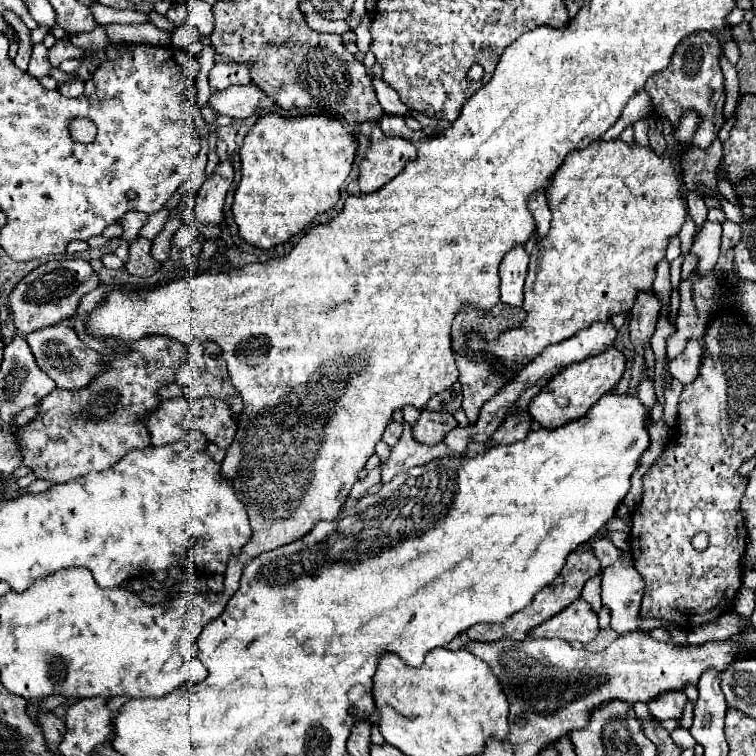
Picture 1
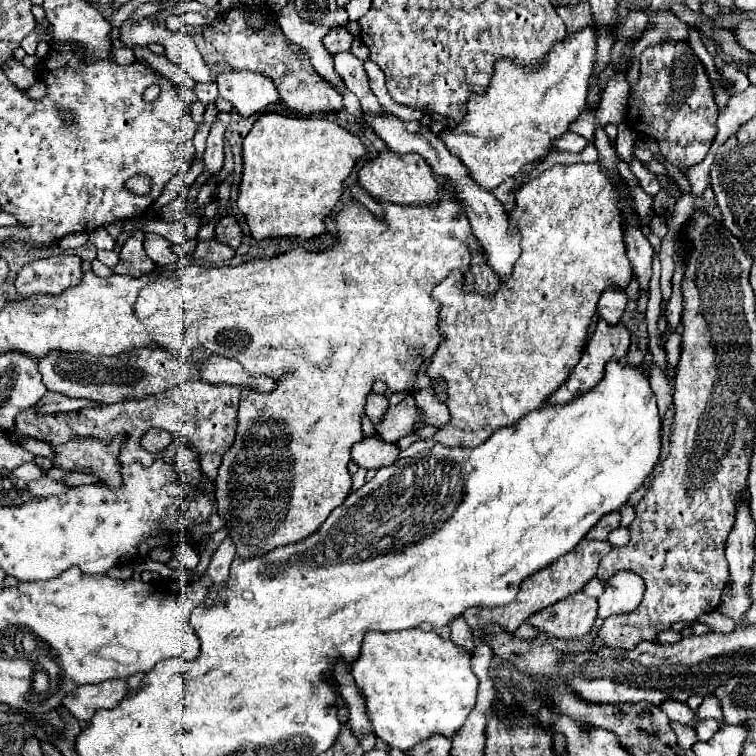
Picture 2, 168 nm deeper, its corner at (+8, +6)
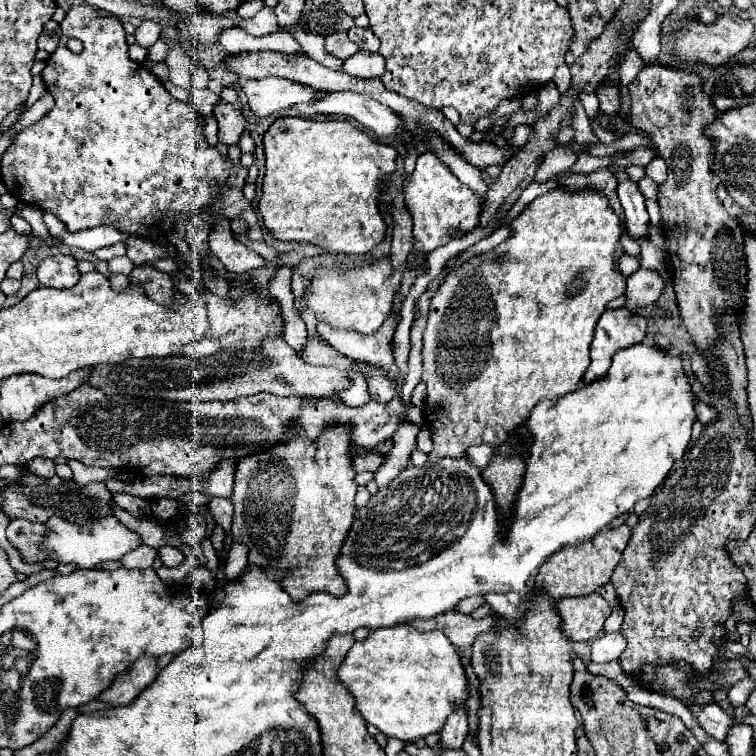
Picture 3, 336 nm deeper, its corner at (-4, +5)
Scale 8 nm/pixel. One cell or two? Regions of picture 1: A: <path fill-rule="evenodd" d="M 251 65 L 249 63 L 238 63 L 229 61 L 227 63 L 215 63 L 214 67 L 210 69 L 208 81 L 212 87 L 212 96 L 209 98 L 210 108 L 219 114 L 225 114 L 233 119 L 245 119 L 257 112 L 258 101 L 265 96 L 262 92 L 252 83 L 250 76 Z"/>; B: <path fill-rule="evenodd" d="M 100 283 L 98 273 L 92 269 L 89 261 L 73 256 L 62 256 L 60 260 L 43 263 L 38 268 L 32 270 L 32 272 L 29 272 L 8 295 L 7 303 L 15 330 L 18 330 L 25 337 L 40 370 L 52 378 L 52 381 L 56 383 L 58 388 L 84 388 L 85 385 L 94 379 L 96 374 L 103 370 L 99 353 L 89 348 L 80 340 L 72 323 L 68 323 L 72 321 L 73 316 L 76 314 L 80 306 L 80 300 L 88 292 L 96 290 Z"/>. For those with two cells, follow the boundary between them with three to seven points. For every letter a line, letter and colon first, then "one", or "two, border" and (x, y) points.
A: two, border (252, 84), (229, 85), (225, 89), (213, 91)
B: two, border (67, 322), (36, 329), (24, 336)

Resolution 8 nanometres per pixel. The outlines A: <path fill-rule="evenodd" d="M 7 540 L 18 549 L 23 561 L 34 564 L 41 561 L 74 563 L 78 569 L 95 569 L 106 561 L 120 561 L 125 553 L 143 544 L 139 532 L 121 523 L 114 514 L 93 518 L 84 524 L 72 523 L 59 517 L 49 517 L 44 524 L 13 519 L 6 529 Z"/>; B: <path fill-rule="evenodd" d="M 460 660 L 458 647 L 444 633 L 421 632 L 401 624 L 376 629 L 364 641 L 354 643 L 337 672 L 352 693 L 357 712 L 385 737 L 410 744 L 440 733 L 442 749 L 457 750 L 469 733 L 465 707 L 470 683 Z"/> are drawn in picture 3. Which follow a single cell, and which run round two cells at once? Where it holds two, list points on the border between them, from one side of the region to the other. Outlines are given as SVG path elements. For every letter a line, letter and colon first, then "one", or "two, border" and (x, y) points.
A: two, border (44, 524), (44, 533), (38, 545), (38, 550), (43, 558)
B: two, border (464, 707), (459, 705), (447, 717), (439, 730), (440, 732)

